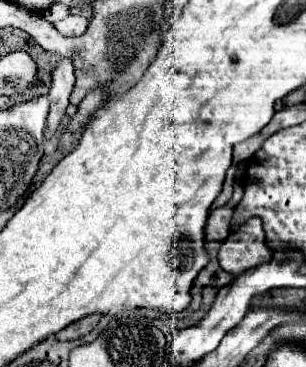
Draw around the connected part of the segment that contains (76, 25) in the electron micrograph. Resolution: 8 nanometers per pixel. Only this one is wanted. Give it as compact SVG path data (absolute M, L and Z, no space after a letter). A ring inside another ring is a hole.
M68 16L66 20L60 20L54 26L64 36L82 36L88 28L88 20L84 16Z

